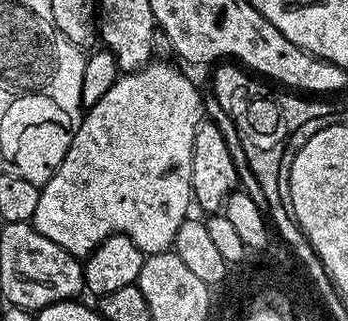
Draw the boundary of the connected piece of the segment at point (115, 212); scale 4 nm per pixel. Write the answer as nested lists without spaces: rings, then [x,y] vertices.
[[[150,60],[147,65],[141,66],[137,70],[122,73],[117,82],[113,83],[111,88],[104,93],[103,98],[84,111],[79,128],[71,140],[71,148],[67,148],[67,156],[63,156],[63,164],[59,164],[55,176],[51,176],[51,180],[47,180],[47,184],[41,187],[39,204],[35,207],[32,226],[43,236],[47,236],[47,240],[55,240],[55,244],[59,244],[59,248],[71,252],[79,260],[88,258],[93,251],[99,248],[99,244],[103,244],[103,240],[107,240],[113,234],[126,234],[146,256],[166,253],[173,245],[175,232],[179,232],[179,224],[183,224],[183,220],[190,217],[189,206],[191,207],[193,202],[191,156],[195,144],[195,128],[203,121],[201,94],[197,91],[196,84],[183,71],[176,70],[169,62],[157,61]]]

